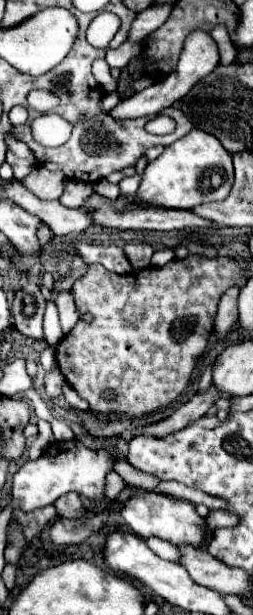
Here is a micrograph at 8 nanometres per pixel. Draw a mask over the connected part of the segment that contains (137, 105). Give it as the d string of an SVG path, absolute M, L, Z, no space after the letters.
M193 31L187 41L185 41L185 47L181 51L181 57L179 57L179 63L177 63L177 69L173 73L169 73L163 81L155 83L155 85L149 85L147 89L143 91L137 91L133 93L131 97L127 99L121 99L111 111L109 115L113 119L137 119L137 117L145 117L145 115L157 115L159 111L163 111L165 107L171 107L175 101L179 101L181 97L185 97L189 93L189 89L203 77L207 77L215 65L219 63L219 51L217 51L217 43L211 39L209 33L199 33L199 31Z

